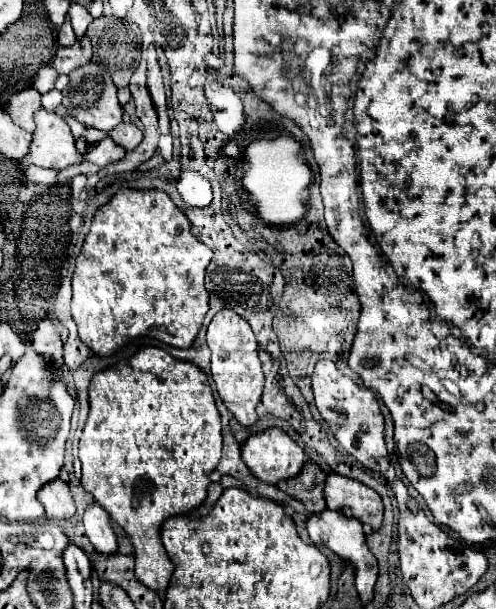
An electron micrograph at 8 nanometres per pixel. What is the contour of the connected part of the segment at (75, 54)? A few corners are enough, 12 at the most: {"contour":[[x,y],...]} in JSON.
{"contour":[[91,41],[59,47],[51,59],[57,73],[71,73],[91,59]]}

